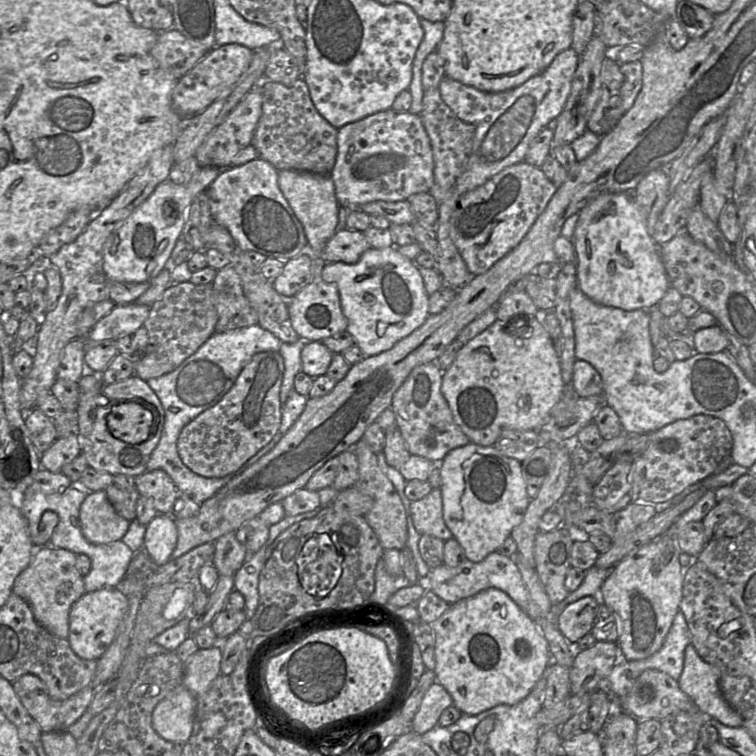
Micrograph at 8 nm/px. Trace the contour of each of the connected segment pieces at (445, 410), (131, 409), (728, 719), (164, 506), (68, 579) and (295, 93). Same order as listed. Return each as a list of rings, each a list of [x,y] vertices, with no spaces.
[[[435,362],[415,367],[393,396],[393,410],[398,429],[411,455],[422,456],[435,464],[453,449],[470,442],[455,423],[449,405],[441,393],[443,372]]]
[[[136,402],[114,405],[107,415],[111,435],[123,442],[139,444],[151,436],[151,413]]]
[[[693,645],[684,654],[684,669],[678,680],[680,689],[711,718],[729,727],[742,727],[742,717],[723,697],[719,669],[705,662]]]
[[[160,469],[135,477],[135,487],[141,496],[152,500],[159,514],[171,514],[181,495],[170,476]]]
[[[50,545],[36,548],[28,567],[16,577],[12,587],[12,592],[29,604],[37,622],[52,635],[59,638],[68,639],[71,606],[86,593],[83,581],[84,576],[76,568],[76,558],[77,554],[66,549],[54,548]]]
[[[298,78],[294,84],[289,86],[263,80],[257,87],[260,88],[262,94],[262,115],[256,127],[251,145],[257,150],[259,158],[269,162],[278,171],[293,170],[318,175],[330,175],[338,152],[338,129],[330,125],[316,110],[305,80]]]

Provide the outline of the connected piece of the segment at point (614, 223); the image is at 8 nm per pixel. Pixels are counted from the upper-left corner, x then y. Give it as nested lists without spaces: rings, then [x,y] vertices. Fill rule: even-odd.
[[[633,192],[604,193],[590,201],[578,213],[573,244],[578,287],[595,303],[625,311],[650,310],[658,305],[671,286],[659,247],[648,233],[646,219],[633,199]]]

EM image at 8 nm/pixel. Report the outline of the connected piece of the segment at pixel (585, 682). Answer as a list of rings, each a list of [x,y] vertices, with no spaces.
[[[599,642],[587,649],[576,650],[570,669],[571,695],[592,693],[603,686],[613,667],[625,660],[614,642]]]

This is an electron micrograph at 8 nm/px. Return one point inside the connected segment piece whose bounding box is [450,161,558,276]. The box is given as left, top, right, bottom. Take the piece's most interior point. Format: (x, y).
(490, 221)

